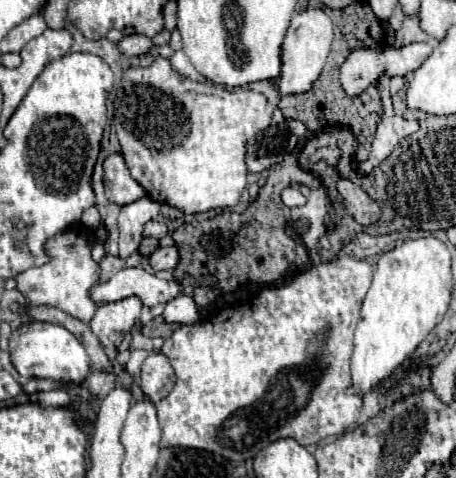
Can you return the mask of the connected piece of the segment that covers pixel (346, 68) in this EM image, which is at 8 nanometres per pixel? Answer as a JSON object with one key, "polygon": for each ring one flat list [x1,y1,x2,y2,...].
{"polygon":[[429,42,409,44,403,48,395,48,395,46,387,46,387,44,383,44,379,48,355,48,347,54,345,62,339,68,339,82,347,96,359,96,371,84,381,80,383,76,395,78,395,76,405,76,409,72,415,72,425,62,425,58,431,54,431,50,433,50,433,46]]}

